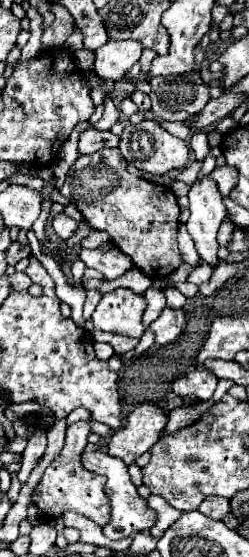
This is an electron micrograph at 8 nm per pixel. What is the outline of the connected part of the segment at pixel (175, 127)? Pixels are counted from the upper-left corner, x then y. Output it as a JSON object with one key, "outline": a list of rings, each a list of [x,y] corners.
{"outline":[[[158,118],[158,122],[160,122],[162,126],[166,126],[166,130],[172,132],[176,138],[186,140],[186,138],[190,136],[190,130],[186,130],[186,128],[182,126],[182,122],[168,122],[168,120],[160,120],[160,118]]]}

